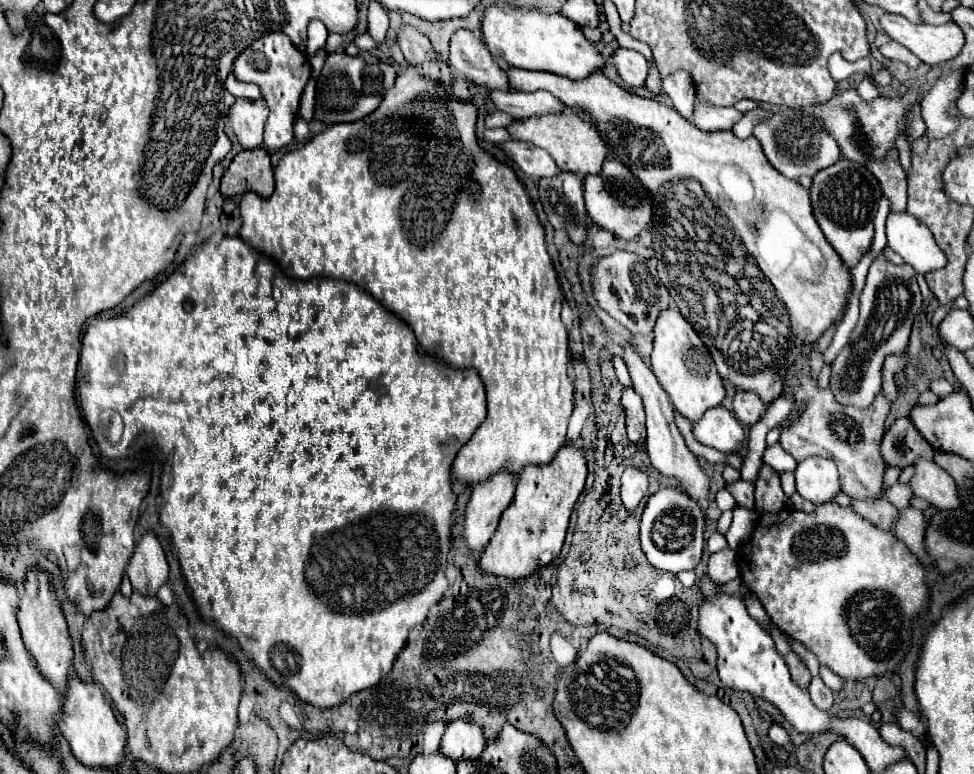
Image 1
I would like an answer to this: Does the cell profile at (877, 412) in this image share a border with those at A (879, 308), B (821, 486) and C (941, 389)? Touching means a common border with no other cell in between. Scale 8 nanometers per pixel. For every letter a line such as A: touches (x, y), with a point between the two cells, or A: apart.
A: touches (850, 405)
B: touches (833, 462)
C: apart

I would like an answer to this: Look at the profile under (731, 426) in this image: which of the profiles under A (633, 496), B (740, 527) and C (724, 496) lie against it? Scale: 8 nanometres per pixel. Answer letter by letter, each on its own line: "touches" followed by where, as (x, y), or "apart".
A: apart
B: apart
C: apart

